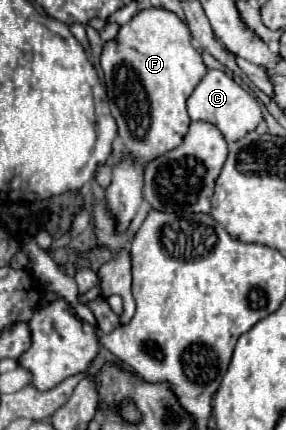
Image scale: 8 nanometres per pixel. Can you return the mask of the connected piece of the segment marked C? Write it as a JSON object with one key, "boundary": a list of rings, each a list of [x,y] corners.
{"boundary":[[[208,70],[204,74],[204,78],[198,82],[198,86],[188,98],[188,114],[192,120],[208,120],[216,124],[216,128],[220,128],[220,132],[228,142],[244,138],[248,132],[256,130],[258,122],[262,120],[262,110],[258,100],[222,70]]]}

